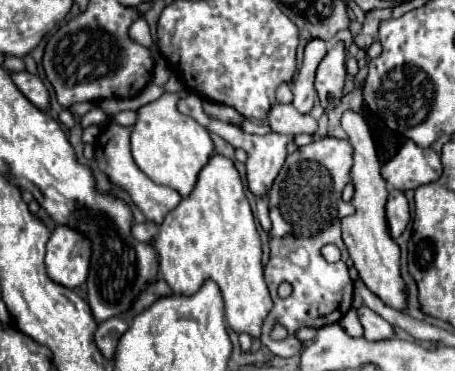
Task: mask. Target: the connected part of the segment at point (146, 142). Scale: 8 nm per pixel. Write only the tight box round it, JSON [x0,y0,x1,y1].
[132,91,216,197]

